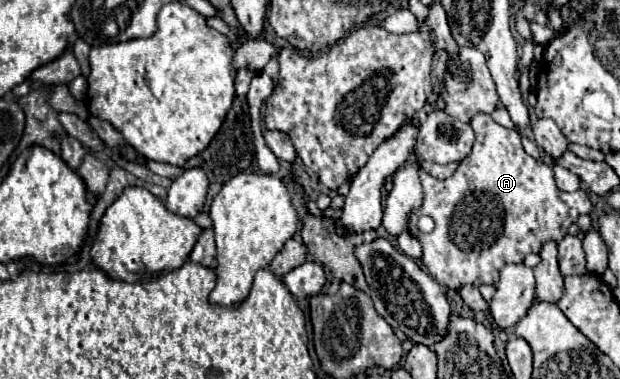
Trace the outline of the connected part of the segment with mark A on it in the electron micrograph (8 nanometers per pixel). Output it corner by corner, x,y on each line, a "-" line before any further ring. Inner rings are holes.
478,113
470,121
470,125
476,135
474,147
472,147
470,155
460,161
456,173
450,179
438,181
420,169
420,179
424,185
424,203
410,217
410,223
408,223
408,231
422,243
424,253
422,253
420,261
422,261
424,269
440,285
446,285
450,289
460,289
466,283
476,285
476,287
480,287
484,283
496,283
498,271
506,263
522,263
528,253
538,253
540,245
544,241
550,241
550,239
560,241
566,235
568,227
572,223
576,223
578,215
590,213
590,209
592,209
592,203
590,203
586,191
578,189
578,191
566,193
566,191
558,189
552,167
530,157
524,151
516,129
500,127
486,113
-
422,215
430,215
434,219
436,227
432,233
418,231
416,223
418,223
418,217
422,217

